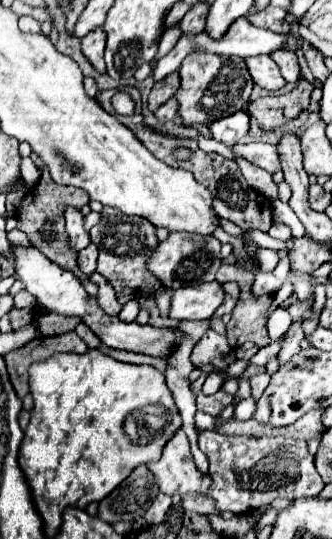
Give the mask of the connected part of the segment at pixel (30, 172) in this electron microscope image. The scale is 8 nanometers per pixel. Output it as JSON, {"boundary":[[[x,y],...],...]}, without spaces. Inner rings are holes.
{"boundary":[[[23,158],[19,170],[21,170],[21,178],[27,182],[27,186],[33,186],[39,180],[39,170],[31,158]]]}

